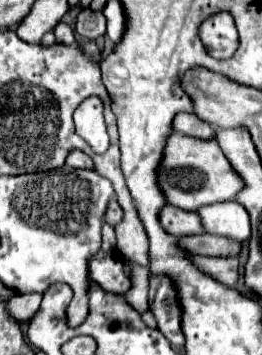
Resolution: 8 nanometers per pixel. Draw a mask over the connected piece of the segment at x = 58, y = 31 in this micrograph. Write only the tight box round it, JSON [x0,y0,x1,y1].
[55,21,75,45]

